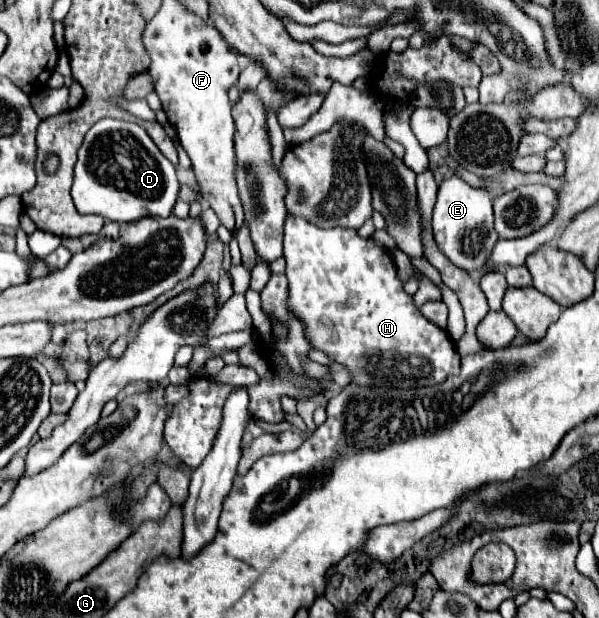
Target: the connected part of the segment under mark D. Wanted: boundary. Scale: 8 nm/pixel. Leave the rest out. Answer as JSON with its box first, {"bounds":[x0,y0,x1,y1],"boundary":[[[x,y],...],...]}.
{"bounds":[71,118,179,224],"boundary":[[[103,118],[87,134],[79,148],[71,198],[81,214],[97,214],[119,224],[145,216],[169,216],[179,194],[175,166],[159,152],[149,134],[125,120]]]}

